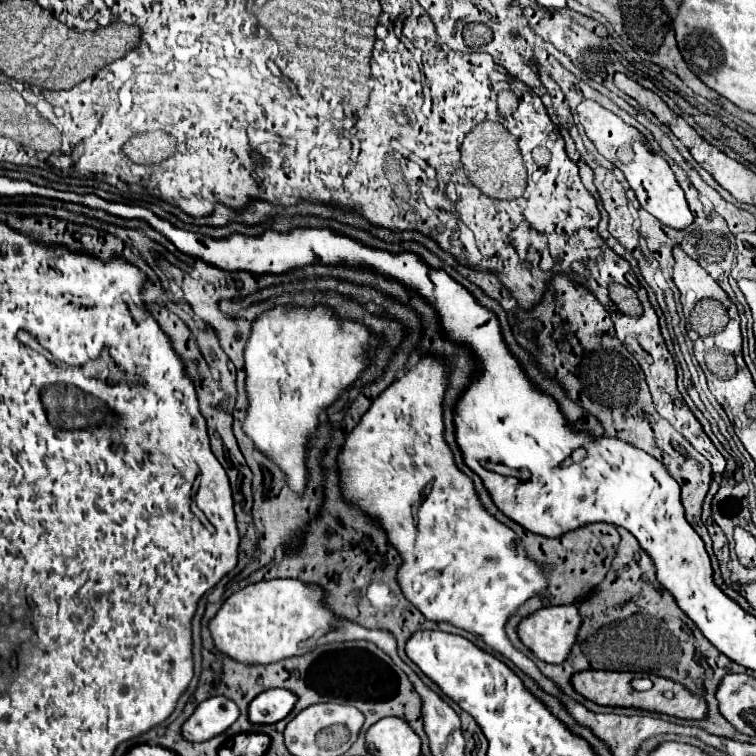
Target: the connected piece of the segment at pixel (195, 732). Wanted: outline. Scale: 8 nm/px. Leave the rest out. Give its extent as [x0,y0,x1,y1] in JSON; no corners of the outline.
[182,696,240,742]

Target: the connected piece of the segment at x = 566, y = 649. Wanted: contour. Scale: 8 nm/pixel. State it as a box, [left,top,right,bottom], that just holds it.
[518,604,582,664]

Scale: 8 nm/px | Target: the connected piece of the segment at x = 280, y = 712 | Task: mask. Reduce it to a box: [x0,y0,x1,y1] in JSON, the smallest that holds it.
[250,688,298,724]

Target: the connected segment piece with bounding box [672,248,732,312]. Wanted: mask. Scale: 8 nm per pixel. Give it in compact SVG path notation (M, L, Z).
M674 248L672 254L676 260L672 280L680 290L684 312L690 312L690 304L698 304L698 300L706 300L706 296L714 296L718 304L726 304L726 312L730 312L732 302L728 294L718 284L714 284L714 278L680 248Z

